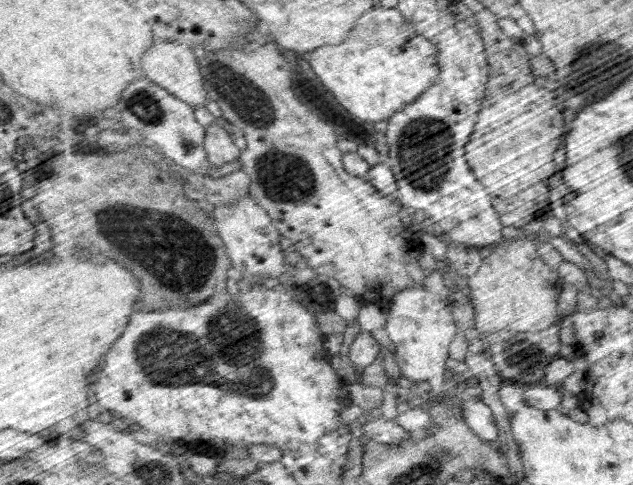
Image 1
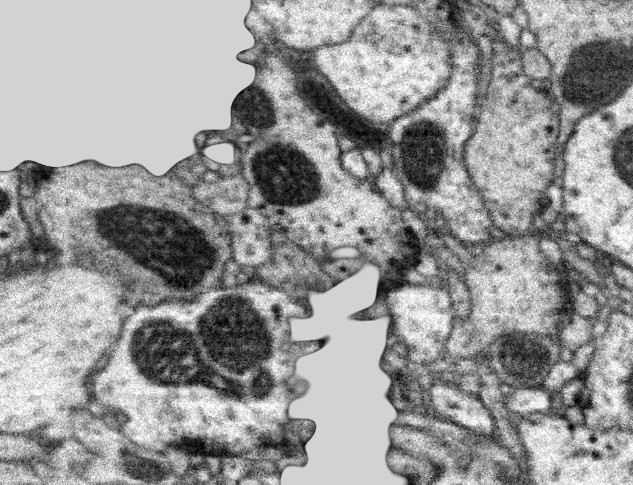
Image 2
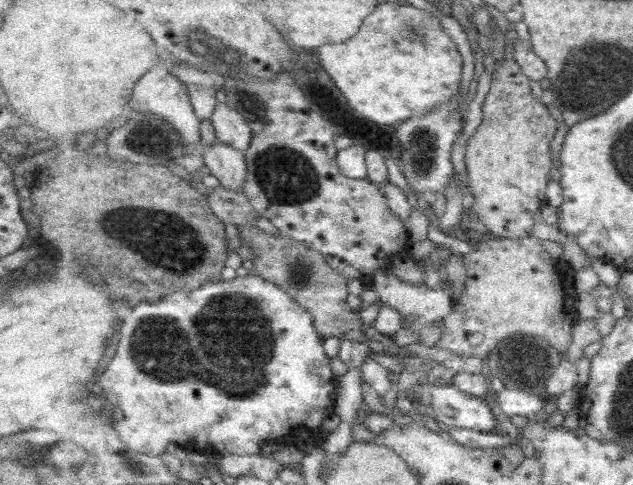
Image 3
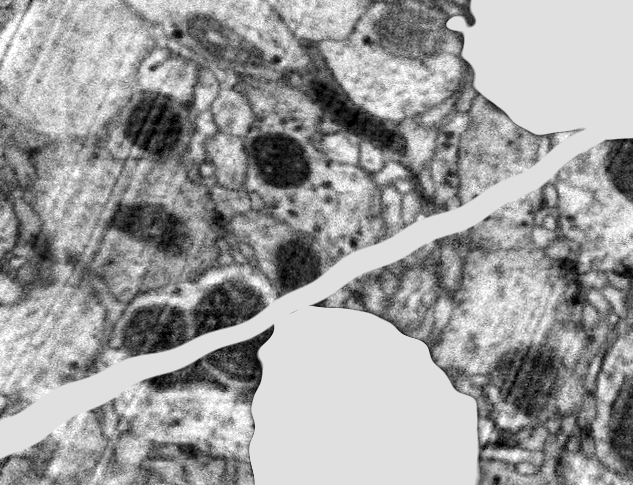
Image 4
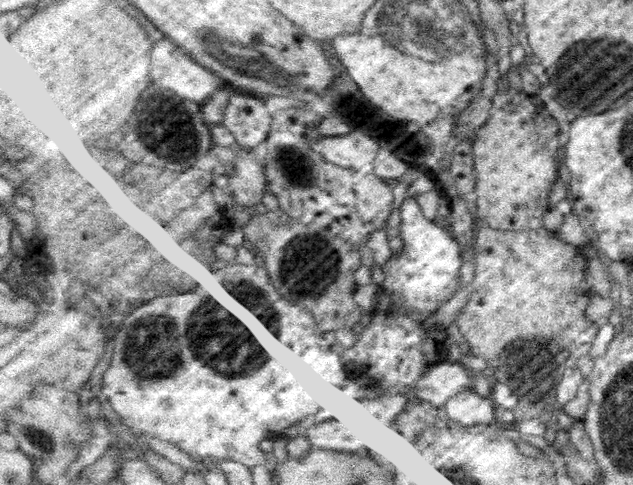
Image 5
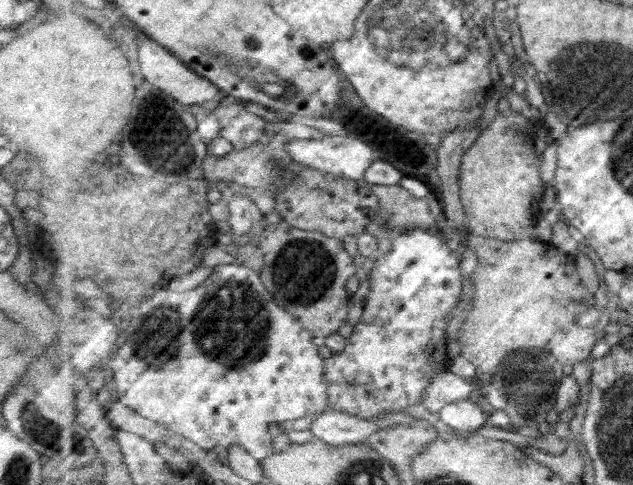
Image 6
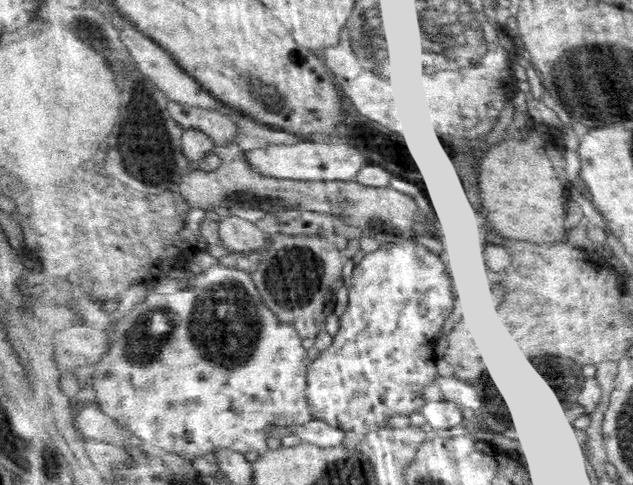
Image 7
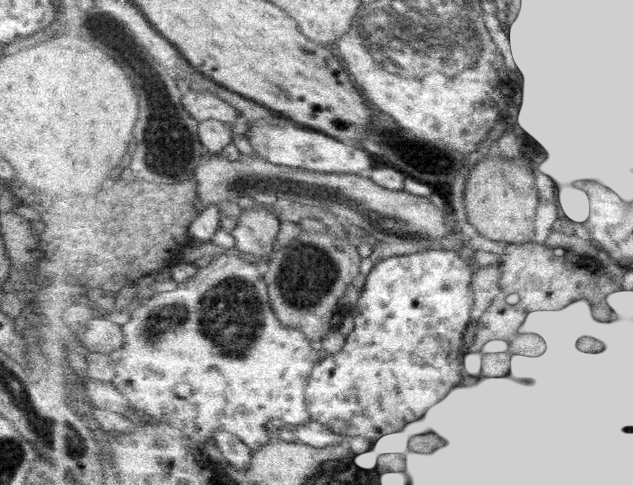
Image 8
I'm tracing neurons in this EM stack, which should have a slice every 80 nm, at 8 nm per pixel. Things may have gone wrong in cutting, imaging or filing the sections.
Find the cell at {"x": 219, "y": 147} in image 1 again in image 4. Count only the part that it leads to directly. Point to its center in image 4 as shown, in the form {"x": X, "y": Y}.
{"x": 231, "y": 158}

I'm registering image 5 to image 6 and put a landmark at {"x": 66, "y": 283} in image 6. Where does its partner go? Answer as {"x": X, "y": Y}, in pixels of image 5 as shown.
{"x": 59, "y": 290}

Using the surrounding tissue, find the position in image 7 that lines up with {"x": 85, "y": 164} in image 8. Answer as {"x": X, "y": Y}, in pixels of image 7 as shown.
{"x": 60, "y": 159}

